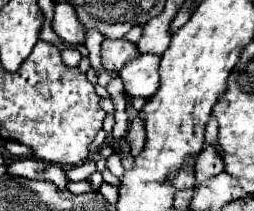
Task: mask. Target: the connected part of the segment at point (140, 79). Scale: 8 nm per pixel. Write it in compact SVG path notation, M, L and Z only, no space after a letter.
M140 54L134 62L128 62L120 76L124 80L126 92L136 98L152 98L158 90L158 64L160 56L158 54Z

